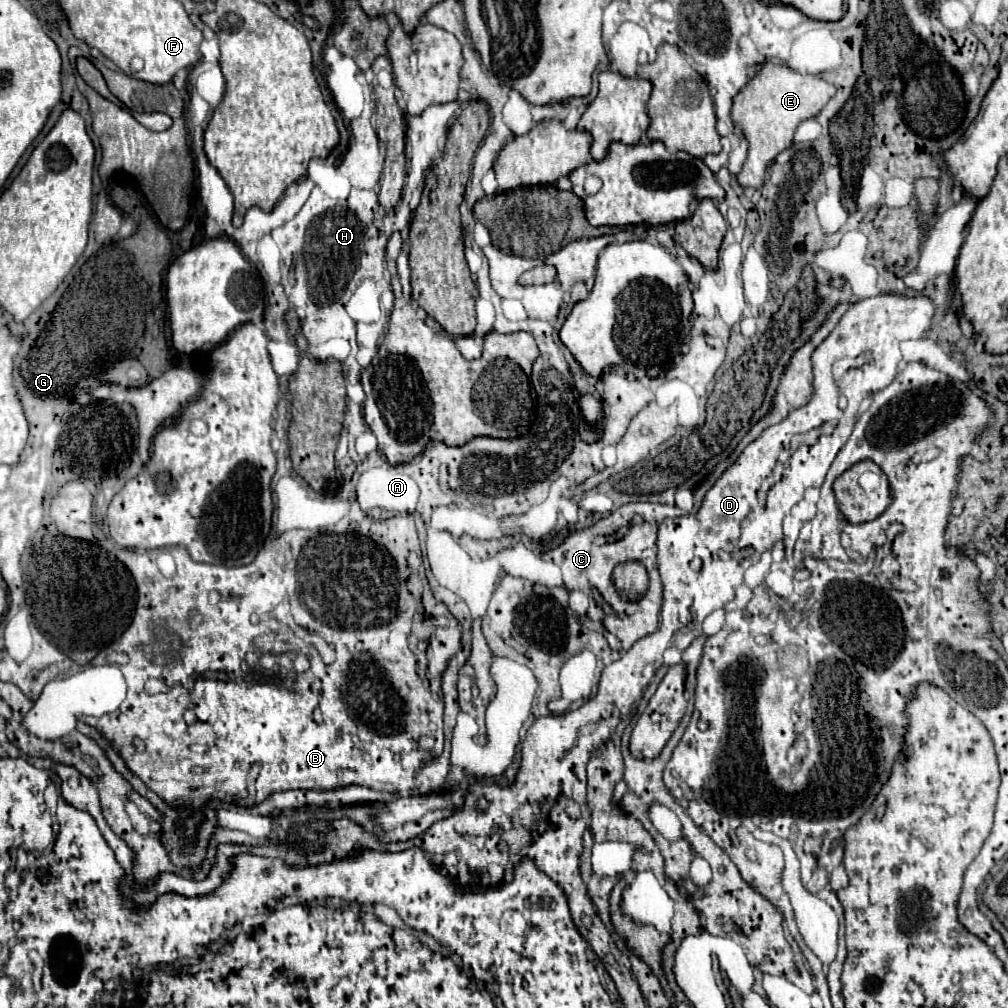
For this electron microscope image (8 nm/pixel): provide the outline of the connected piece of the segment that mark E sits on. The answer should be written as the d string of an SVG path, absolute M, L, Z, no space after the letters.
M767 61L765 65L761 65L761 69L747 83L747 87L739 91L731 109L735 123L739 125L739 129L743 131L749 143L747 161L741 173L737 175L739 185L743 189L761 187L765 181L767 167L783 149L791 147L797 125L809 117L815 117L833 95L835 95L835 87L817 75L801 75L773 61Z

